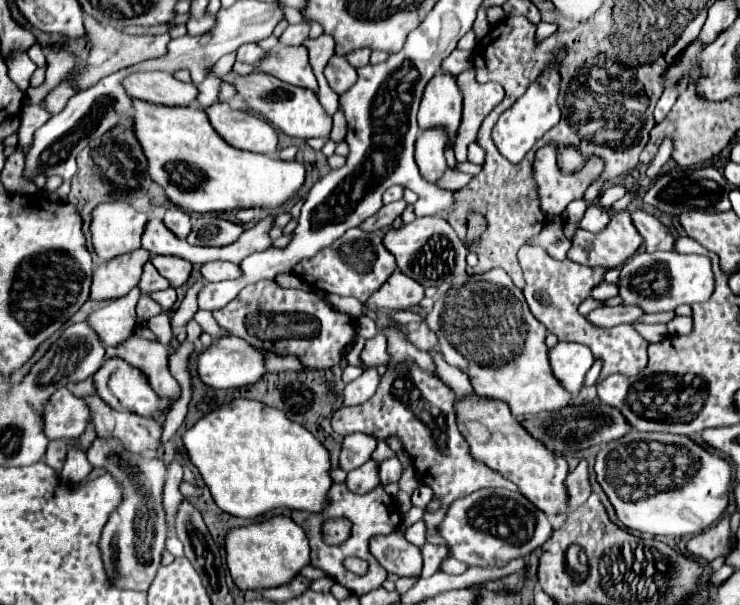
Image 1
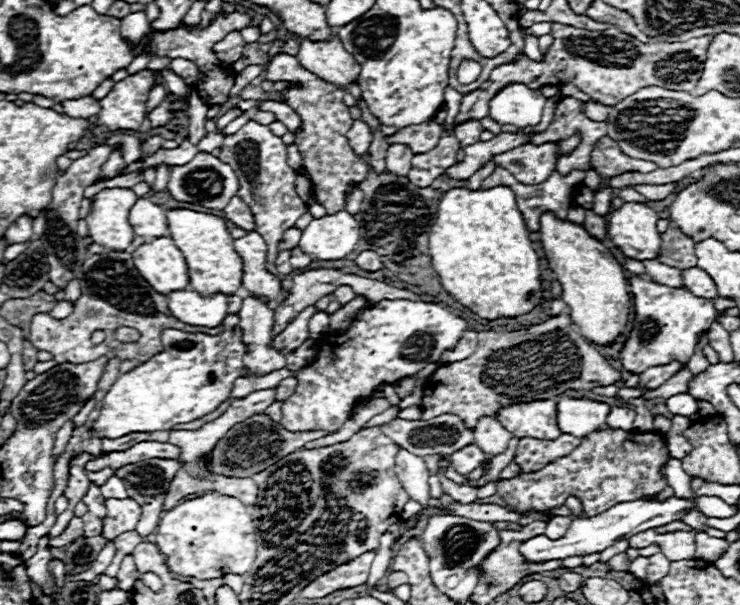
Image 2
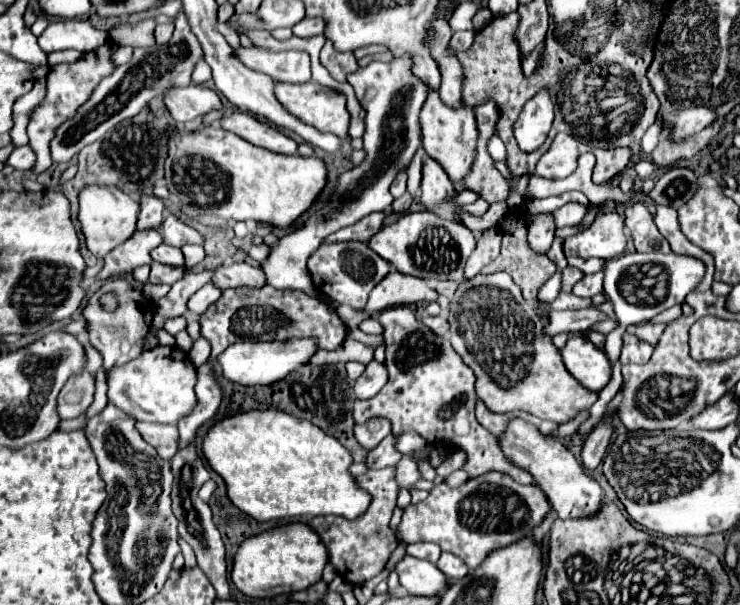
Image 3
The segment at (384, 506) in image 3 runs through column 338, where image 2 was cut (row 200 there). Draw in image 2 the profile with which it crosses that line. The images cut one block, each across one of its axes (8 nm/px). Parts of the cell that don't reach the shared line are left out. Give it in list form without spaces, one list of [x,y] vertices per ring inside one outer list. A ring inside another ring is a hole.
[[[496,168],[486,180],[482,180],[482,186],[480,186],[480,188],[494,188],[494,186],[498,186],[498,184],[506,184],[508,188],[512,188],[514,194],[516,194],[516,200],[518,200],[518,208],[520,208],[520,212],[522,212],[522,216],[524,216],[524,220],[526,220],[530,232],[538,232],[542,212],[554,212],[560,220],[564,220],[564,218],[568,216],[568,208],[570,208],[570,204],[572,204],[572,200],[574,200],[574,194],[576,194],[578,186],[584,182],[584,178],[586,178],[586,172],[580,172],[580,170],[574,170],[574,172],[570,172],[568,176],[560,176],[558,172],[552,172],[552,174],[548,176],[548,180],[544,180],[542,184],[528,186],[528,184],[516,182],[516,178],[514,178],[508,170]]]

